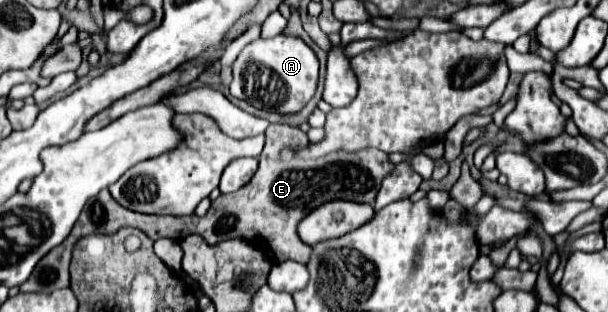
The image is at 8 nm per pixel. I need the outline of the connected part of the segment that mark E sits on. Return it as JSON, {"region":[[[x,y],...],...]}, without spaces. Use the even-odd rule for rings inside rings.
{"region":[[[271,124],[265,132],[265,148],[259,156],[259,170],[251,178],[249,184],[245,184],[241,190],[233,194],[221,194],[217,200],[211,202],[211,208],[205,216],[149,216],[141,212],[131,212],[117,204],[109,190],[101,190],[87,206],[83,208],[83,214],[79,216],[79,222],[75,222],[71,234],[65,238],[65,242],[51,250],[51,254],[43,256],[43,262],[35,266],[35,274],[21,286],[21,292],[53,292],[59,288],[69,286],[69,260],[73,246],[89,234],[115,234],[121,226],[133,226],[143,230],[149,238],[171,238],[181,242],[189,234],[203,236],[209,244],[223,242],[227,238],[243,238],[263,250],[267,258],[275,262],[295,260],[295,262],[309,262],[311,258],[311,246],[301,242],[297,234],[299,222],[319,208],[321,204],[327,204],[331,200],[349,200],[349,202],[361,202],[361,204],[373,204],[375,196],[379,192],[379,186],[387,174],[395,170],[395,164],[389,162],[389,154],[383,154],[379,150],[359,150],[359,152],[331,152],[319,160],[307,160],[307,162],[281,162],[279,150],[285,146],[299,148],[305,146],[309,140],[305,132],[301,132],[297,126],[289,124]]]}

